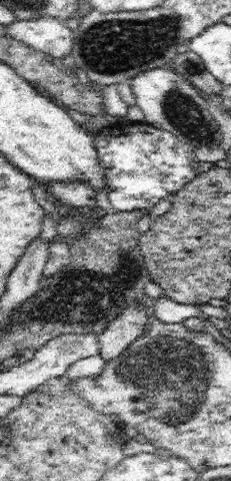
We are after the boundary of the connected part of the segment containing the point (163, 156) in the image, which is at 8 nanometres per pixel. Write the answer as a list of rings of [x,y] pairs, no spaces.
[[[132,123],[103,128],[94,135],[99,161],[107,177],[107,196],[114,210],[150,209],[159,200],[172,198],[197,176],[199,161],[194,145],[149,123]]]

